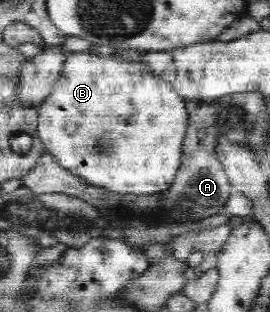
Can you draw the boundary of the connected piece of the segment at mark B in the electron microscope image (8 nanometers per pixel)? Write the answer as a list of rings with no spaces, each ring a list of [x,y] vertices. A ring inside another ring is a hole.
[[[77,52],[71,54],[54,86],[53,92],[42,101],[38,106],[38,133],[44,142],[46,152],[51,153],[63,168],[70,170],[73,174],[86,178],[91,184],[108,188],[121,194],[153,194],[159,190],[165,190],[169,186],[175,172],[181,164],[182,146],[188,131],[190,114],[187,112],[187,100],[176,91],[175,85],[167,77],[153,70],[149,62],[141,60],[140,62],[127,62],[122,60],[117,54],[111,56],[97,56],[92,52]]]

